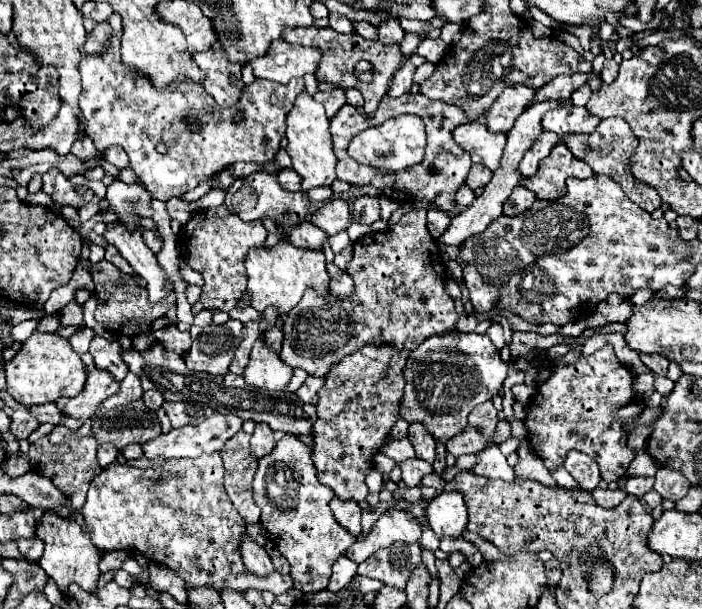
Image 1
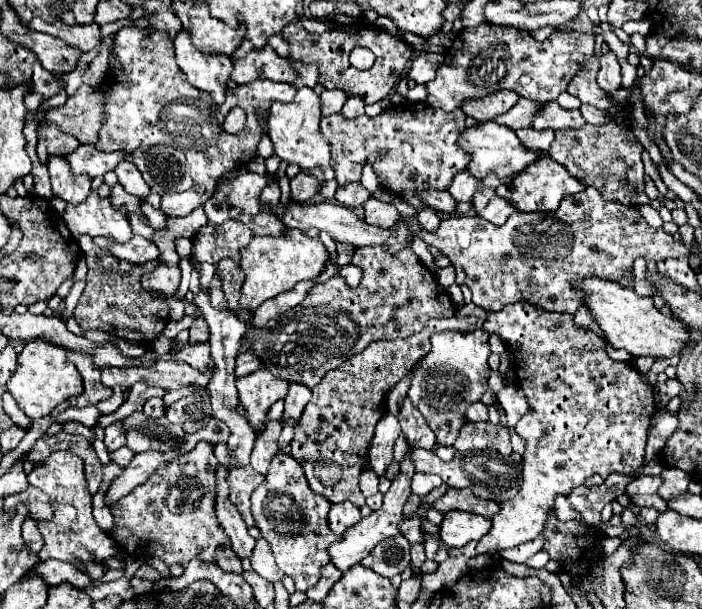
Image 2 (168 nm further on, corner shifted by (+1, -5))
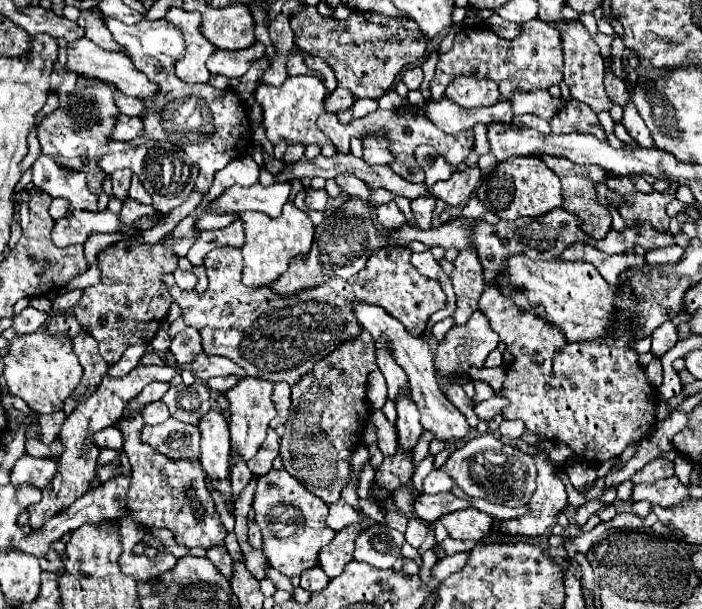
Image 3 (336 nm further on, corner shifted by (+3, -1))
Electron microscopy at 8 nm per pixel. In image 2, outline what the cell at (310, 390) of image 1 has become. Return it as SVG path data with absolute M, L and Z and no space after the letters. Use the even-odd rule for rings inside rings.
M289 383L289 393L285 397L285 413L283 421L297 421L305 409L305 403L309 401L309 389L301 383Z

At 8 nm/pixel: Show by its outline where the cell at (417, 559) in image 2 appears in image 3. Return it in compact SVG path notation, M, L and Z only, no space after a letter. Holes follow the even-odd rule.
M409 519L407 531L405 531L405 541L409 545L413 545L413 547L419 547L425 537L427 537L427 527L421 521L417 521L417 519Z

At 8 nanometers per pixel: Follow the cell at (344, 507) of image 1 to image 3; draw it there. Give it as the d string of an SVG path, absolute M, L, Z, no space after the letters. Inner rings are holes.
M339 499L335 505L329 505L329 515L327 515L327 527L339 531L351 523L359 521L359 513L347 505L343 499Z

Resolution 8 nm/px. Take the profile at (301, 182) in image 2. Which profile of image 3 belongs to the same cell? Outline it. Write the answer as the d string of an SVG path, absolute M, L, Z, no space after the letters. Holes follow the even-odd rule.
M303 187L303 191L305 191L305 205L307 205L309 209L325 211L325 205L327 205L327 191L325 191L325 189Z

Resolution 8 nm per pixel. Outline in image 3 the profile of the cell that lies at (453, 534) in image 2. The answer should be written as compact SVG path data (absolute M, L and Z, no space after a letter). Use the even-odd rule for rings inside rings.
M463 509L451 515L443 515L441 523L445 525L449 537L463 541L481 541L493 527L493 519L479 509Z

